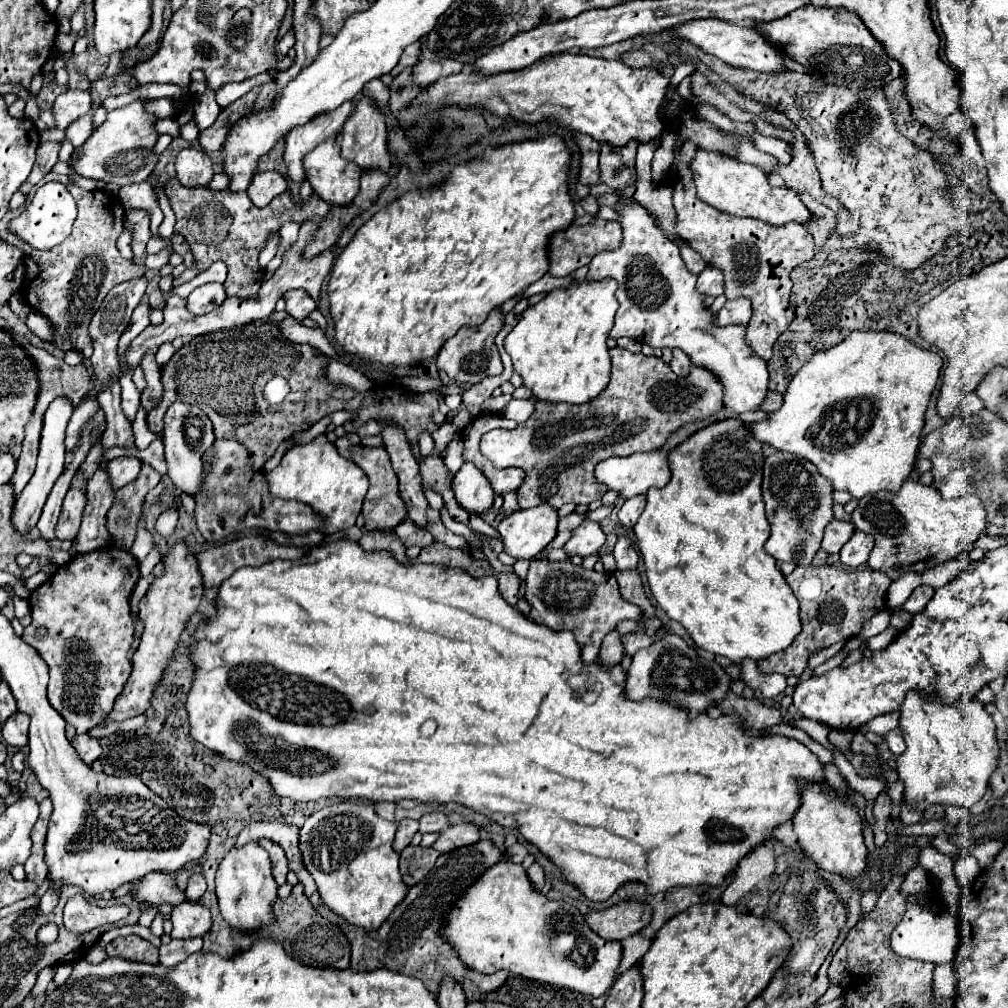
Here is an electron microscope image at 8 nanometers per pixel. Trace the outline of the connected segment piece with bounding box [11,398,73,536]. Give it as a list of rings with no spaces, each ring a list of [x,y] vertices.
[[[55,398],[55,402],[49,404],[49,410],[45,412],[43,418],[43,430],[41,430],[41,446],[39,446],[39,460],[37,460],[37,470],[33,474],[33,478],[29,480],[29,484],[25,486],[25,490],[21,492],[21,498],[17,498],[15,508],[13,508],[13,526],[17,528],[17,532],[21,532],[23,536],[27,534],[27,530],[31,526],[37,524],[43,504],[49,496],[49,490],[53,488],[55,480],[61,476],[63,472],[63,464],[65,464],[65,428],[69,424],[69,418],[73,414],[73,402],[69,402],[69,398]]]

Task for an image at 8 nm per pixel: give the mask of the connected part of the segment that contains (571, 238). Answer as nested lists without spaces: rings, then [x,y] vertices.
[[[593,220],[585,226],[571,224],[567,230],[559,230],[549,238],[549,264],[551,264],[551,274],[553,276],[569,276],[577,268],[585,266],[591,262],[595,254],[601,250],[613,250],[621,242],[621,226],[617,222],[607,222],[607,220]]]

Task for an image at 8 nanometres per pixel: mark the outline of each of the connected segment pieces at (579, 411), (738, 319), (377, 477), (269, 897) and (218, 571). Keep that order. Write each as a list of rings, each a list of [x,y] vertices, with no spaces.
[[[615,346],[611,350],[611,380],[607,388],[593,398],[593,402],[585,402],[583,406],[569,406],[567,402],[537,402],[533,416],[519,424],[515,430],[493,429],[481,438],[481,452],[493,462],[495,467],[523,468],[527,478],[523,486],[517,490],[517,500],[521,508],[533,508],[541,504],[549,504],[553,508],[561,508],[567,502],[573,504],[591,504],[599,500],[607,488],[595,482],[593,468],[599,460],[611,456],[629,456],[635,452],[651,452],[661,448],[667,438],[683,428],[685,424],[697,424],[723,408],[723,386],[713,372],[705,368],[691,366],[691,372],[681,378],[673,374],[671,366],[657,356],[633,354]]]
[[[747,298],[727,300],[725,306],[717,312],[715,326],[731,326],[731,324],[747,324],[751,320],[751,302]]]
[[[339,438],[335,442],[337,450],[341,456],[353,460],[361,470],[365,470],[367,478],[369,478],[369,490],[365,494],[363,500],[363,516],[365,516],[365,526],[367,530],[393,530],[405,516],[407,516],[407,508],[403,504],[403,500],[399,498],[399,490],[397,490],[397,476],[391,468],[389,462],[389,454],[385,448],[367,448],[367,446],[353,446],[347,438]]]
[[[255,842],[245,844],[243,848],[233,848],[223,858],[215,876],[215,884],[217,884],[221,916],[233,930],[249,934],[263,930],[267,924],[275,922],[273,902],[277,900],[277,884],[271,874],[269,854]]]
[[[243,536],[243,538],[237,538],[237,540],[231,540],[231,542],[225,542],[221,546],[213,546],[213,548],[207,548],[203,552],[197,552],[195,554],[195,560],[199,564],[199,570],[201,570],[201,576],[203,576],[203,598],[217,606],[217,590],[221,586],[221,582],[225,578],[229,578],[235,570],[243,568],[243,566],[263,566],[265,562],[273,562],[273,560],[301,560],[309,554],[313,546],[279,546],[275,544],[273,540],[267,540],[267,538],[261,538],[261,536]]]

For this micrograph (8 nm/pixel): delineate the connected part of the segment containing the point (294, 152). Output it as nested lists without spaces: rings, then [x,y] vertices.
[[[355,100],[341,104],[337,110],[331,110],[329,114],[319,114],[317,118],[311,118],[305,126],[297,126],[297,130],[291,130],[285,138],[287,148],[283,154],[283,162],[287,166],[287,174],[293,182],[303,184],[305,180],[305,168],[303,158],[309,150],[313,150],[319,142],[329,140],[331,136],[337,136],[341,132],[341,126],[349,120],[349,114],[355,110]]]

